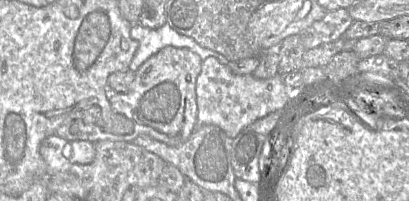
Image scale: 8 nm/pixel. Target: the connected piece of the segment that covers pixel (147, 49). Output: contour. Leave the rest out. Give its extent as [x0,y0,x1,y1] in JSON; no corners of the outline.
[129,23,232,72]

